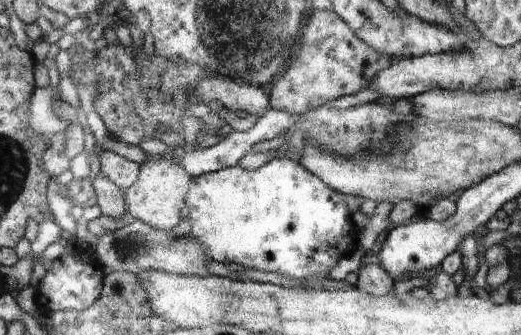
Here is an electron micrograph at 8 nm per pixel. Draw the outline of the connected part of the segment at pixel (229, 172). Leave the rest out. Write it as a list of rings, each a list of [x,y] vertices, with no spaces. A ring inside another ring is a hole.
[[[282,156],[253,171],[236,165],[200,176],[186,196],[185,214],[193,224],[190,237],[198,237],[213,260],[225,265],[234,262],[244,269],[284,274],[296,280],[322,278],[330,266],[350,254],[356,246],[356,228],[344,196],[301,163]]]

